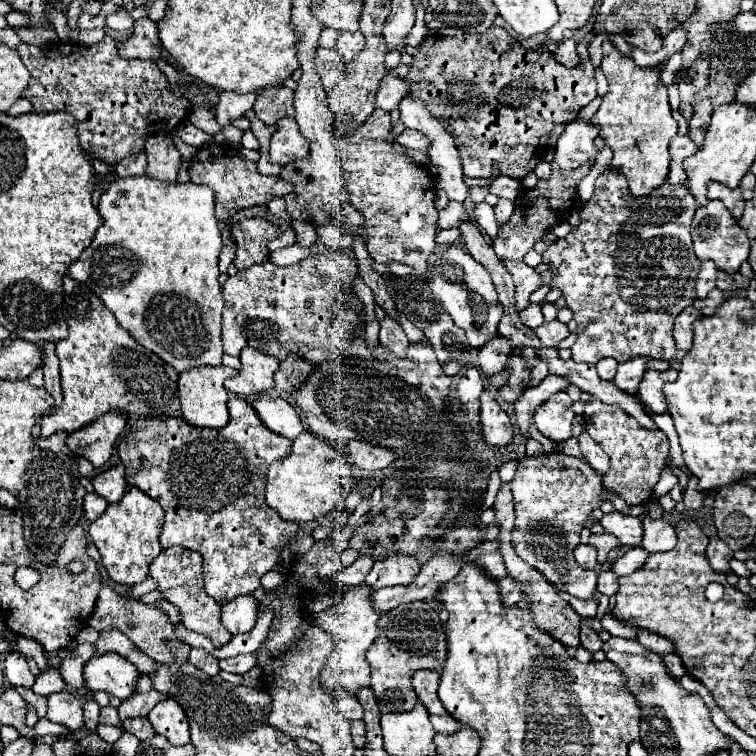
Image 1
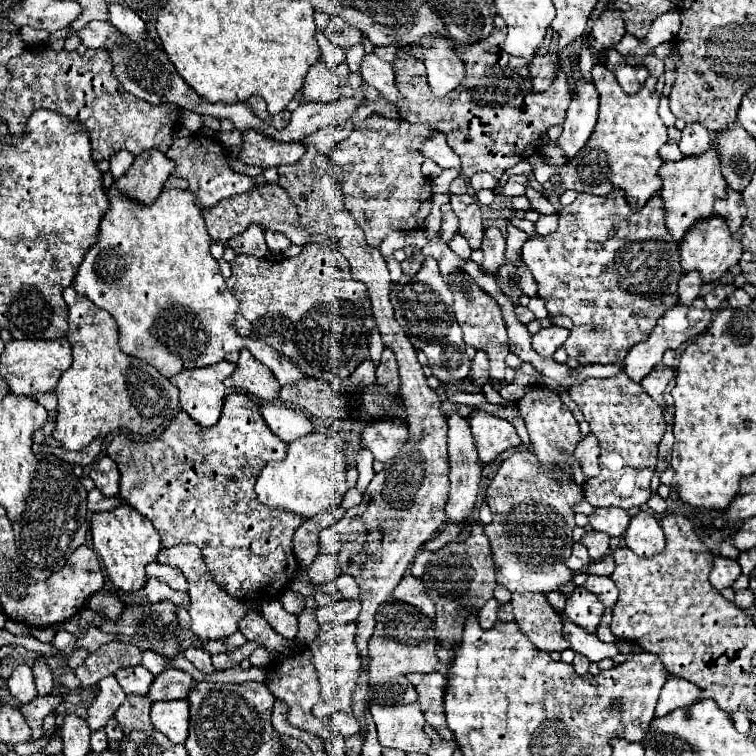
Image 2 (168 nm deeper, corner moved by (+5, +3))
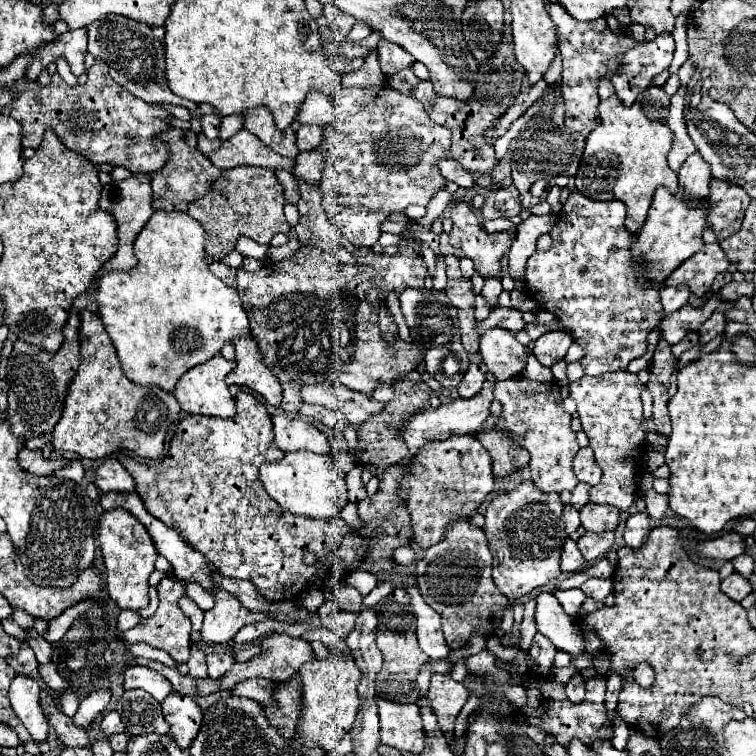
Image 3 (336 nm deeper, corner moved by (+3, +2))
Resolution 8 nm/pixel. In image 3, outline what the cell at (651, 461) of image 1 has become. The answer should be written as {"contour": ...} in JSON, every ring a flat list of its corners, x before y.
{"contour":[[613,371,601,377,581,377,569,385,569,397,577,403,577,415,581,419,583,431,589,437,589,447,595,451,595,461,603,471,601,481,591,487,591,503,615,505,621,511,627,511,637,497,639,473,643,471,645,461,645,439,647,431,641,429,643,407,641,391,645,385,629,371]]}

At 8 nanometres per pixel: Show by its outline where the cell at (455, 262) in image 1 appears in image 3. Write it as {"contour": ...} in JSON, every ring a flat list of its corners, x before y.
{"contour":[[491,327,479,339,479,353,487,369,499,381,521,375,529,347,521,345,511,331,503,327]]}

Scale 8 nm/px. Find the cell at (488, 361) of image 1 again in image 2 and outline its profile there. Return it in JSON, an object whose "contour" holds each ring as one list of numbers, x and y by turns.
{"contour":[[477,350,475,358,473,358,473,364,471,364,471,374,467,376,467,380,473,386,483,386,483,384,489,382,489,360,487,360,485,352]]}

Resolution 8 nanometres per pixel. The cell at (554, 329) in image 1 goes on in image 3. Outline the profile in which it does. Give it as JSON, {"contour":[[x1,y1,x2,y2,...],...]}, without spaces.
{"contour":[[547,331,535,341,535,357,541,365,551,367,555,361,563,359,573,339,567,331]]}

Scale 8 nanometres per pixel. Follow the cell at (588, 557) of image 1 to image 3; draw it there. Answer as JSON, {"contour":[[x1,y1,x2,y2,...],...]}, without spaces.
{"contour":[[567,539,565,545,563,545,563,555,561,555,561,569,563,571,581,571,585,567,585,561,583,561,583,555,577,547,575,541]]}

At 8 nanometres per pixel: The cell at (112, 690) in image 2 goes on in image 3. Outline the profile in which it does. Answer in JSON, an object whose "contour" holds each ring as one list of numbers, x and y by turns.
{"contour":[[107,711,103,715,103,721,101,721,101,731,105,735,113,735,113,733,123,733,125,731,125,725,121,723,121,717,117,711]]}

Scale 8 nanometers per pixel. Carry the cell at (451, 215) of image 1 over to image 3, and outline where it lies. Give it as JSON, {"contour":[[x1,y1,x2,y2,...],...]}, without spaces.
{"contour":[[463,199,453,201,449,213,453,219,453,229,449,235,459,239,463,253,473,259,475,271,483,277,503,277,499,259,509,251,511,241,517,234,516,227,500,233,487,233,471,203]]}

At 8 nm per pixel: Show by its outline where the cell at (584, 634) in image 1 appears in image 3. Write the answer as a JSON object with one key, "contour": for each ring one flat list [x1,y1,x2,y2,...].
{"contour":[[575,671,575,673,573,673,573,677,569,679,565,691,567,691,567,697,569,697,573,703,579,703,579,701,585,697,585,679,583,679,581,671]]}

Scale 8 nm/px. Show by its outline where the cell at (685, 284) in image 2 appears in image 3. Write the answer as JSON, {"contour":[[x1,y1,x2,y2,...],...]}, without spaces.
{"contour":[[679,285,679,287,663,287,661,289,661,303,665,313,673,313,679,311,687,301,689,301,691,289,687,285]]}

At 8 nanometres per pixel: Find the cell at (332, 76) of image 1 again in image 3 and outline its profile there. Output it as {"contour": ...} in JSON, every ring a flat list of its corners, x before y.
{"contour":[[311,89,307,99,301,103,301,109,299,109,301,125,331,123,333,119,335,119,335,115,333,115,333,99,323,95,319,89]]}

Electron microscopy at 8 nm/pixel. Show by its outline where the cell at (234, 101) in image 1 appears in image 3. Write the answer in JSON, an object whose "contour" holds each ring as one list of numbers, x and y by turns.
{"contour":[[203,115,201,117,201,127,203,127,203,133,207,139,217,139,219,123,221,123,219,115]]}

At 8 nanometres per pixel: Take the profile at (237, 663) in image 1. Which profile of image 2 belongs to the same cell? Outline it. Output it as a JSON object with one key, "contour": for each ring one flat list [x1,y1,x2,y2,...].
{"contour":[[245,642,241,648,237,648,237,650,233,650,233,652,215,654,215,656,211,658,215,670,229,670,229,668,241,664,241,662,253,652,253,648,257,648,257,646,259,646,259,644,255,644,255,642]]}

